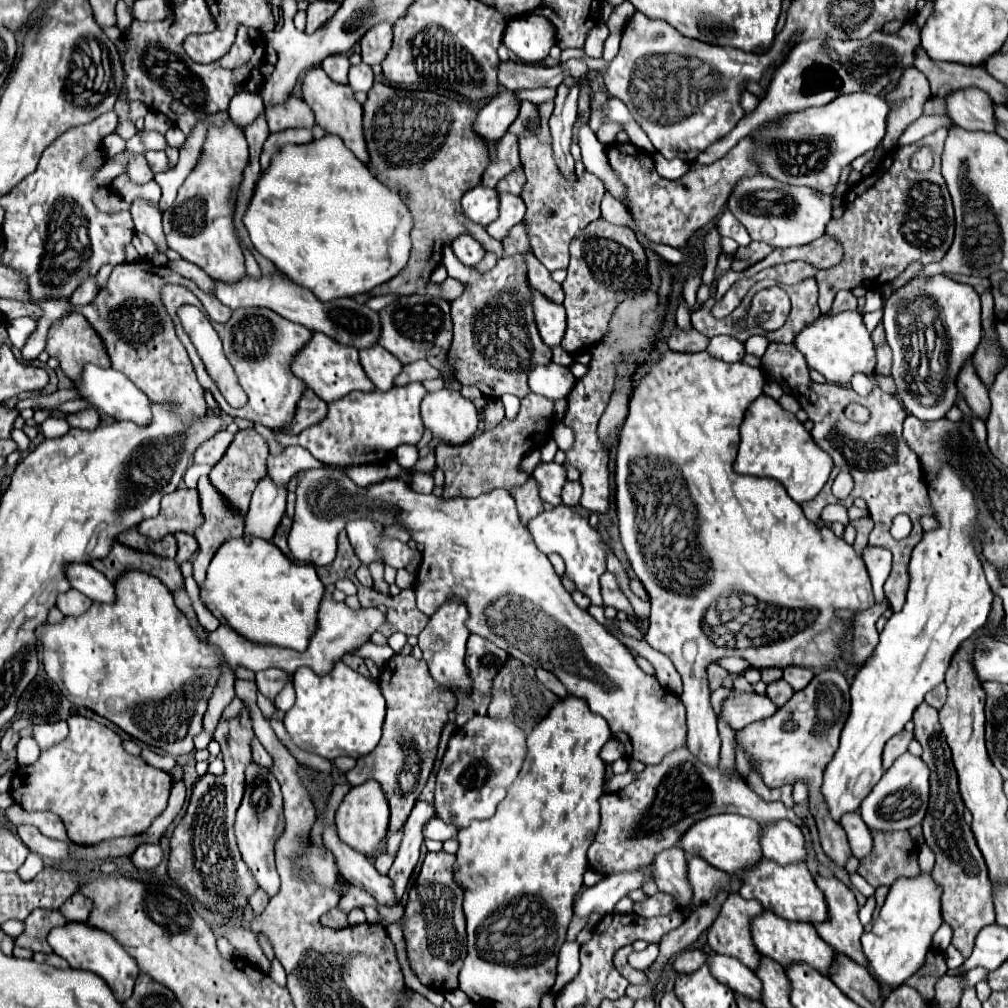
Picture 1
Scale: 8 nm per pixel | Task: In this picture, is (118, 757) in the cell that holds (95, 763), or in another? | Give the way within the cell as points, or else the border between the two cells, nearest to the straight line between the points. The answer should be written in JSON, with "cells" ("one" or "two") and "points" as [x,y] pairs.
{"cells":"one","points":[[108,763]]}

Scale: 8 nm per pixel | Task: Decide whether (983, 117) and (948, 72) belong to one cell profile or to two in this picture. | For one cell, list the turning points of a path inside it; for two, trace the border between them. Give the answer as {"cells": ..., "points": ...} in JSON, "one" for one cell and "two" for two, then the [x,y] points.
{"cells":"two","points":[[943,97],[951,91],[976,87],[981,91],[985,91],[994,103]]}

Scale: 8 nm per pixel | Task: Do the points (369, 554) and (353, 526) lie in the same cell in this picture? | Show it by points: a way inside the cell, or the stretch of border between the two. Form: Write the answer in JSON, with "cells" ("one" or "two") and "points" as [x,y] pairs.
{"cells":"one","points":[[365,540]]}

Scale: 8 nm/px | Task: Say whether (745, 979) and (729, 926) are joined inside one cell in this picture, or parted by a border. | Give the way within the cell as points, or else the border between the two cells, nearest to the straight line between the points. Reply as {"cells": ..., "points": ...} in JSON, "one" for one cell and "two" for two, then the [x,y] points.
{"cells":"two","points":[[709,951],[715,953],[722,953],[723,955],[732,955],[733,957],[739,958],[747,967],[750,967],[752,970],[754,970]]}

